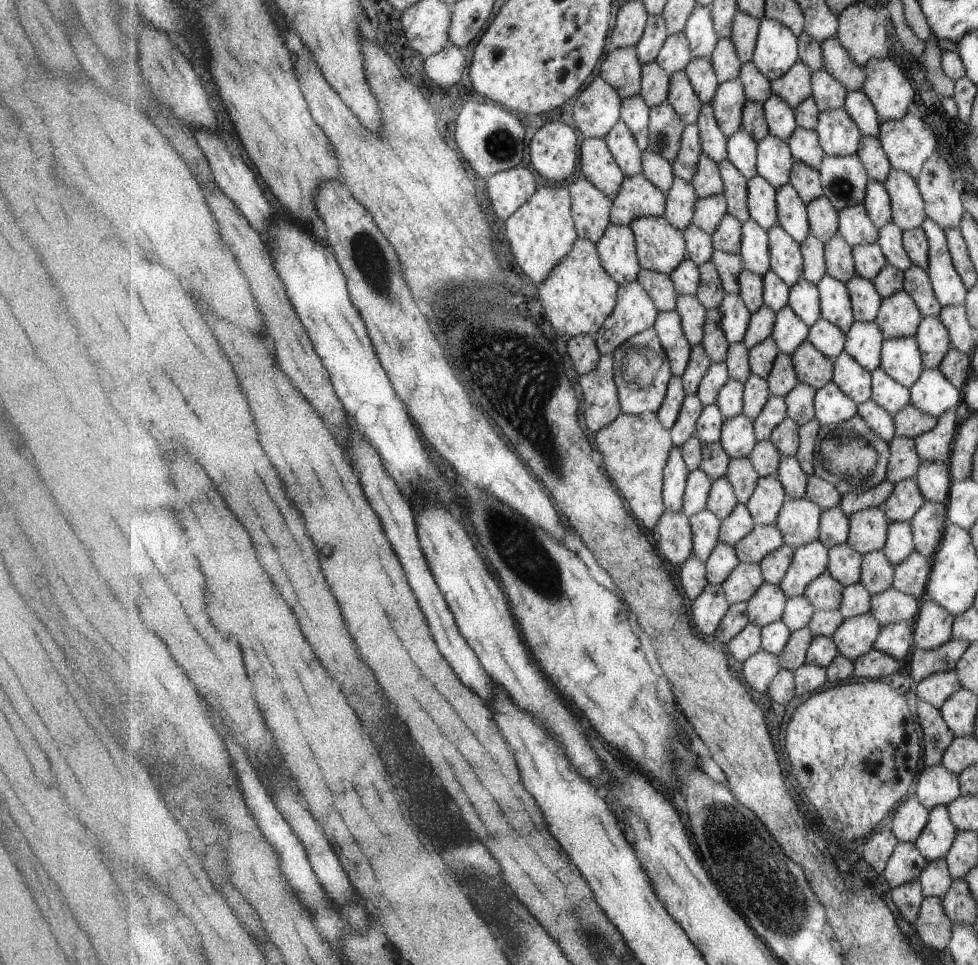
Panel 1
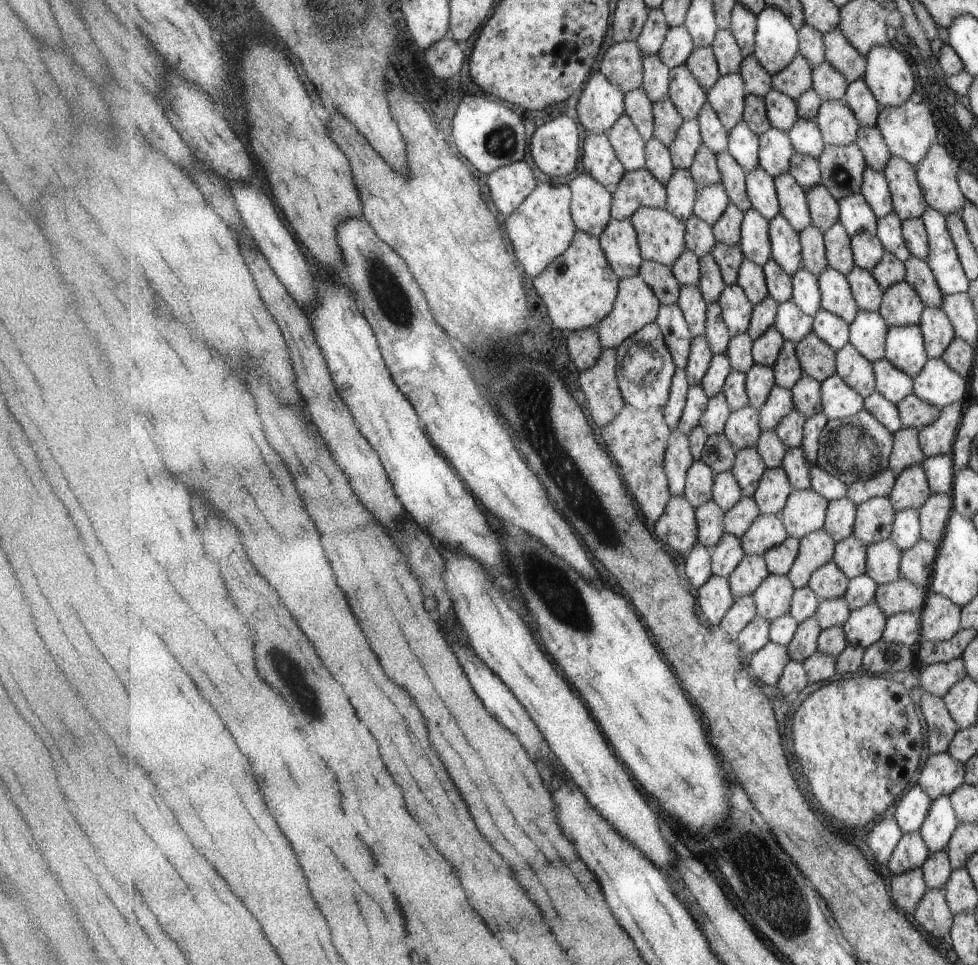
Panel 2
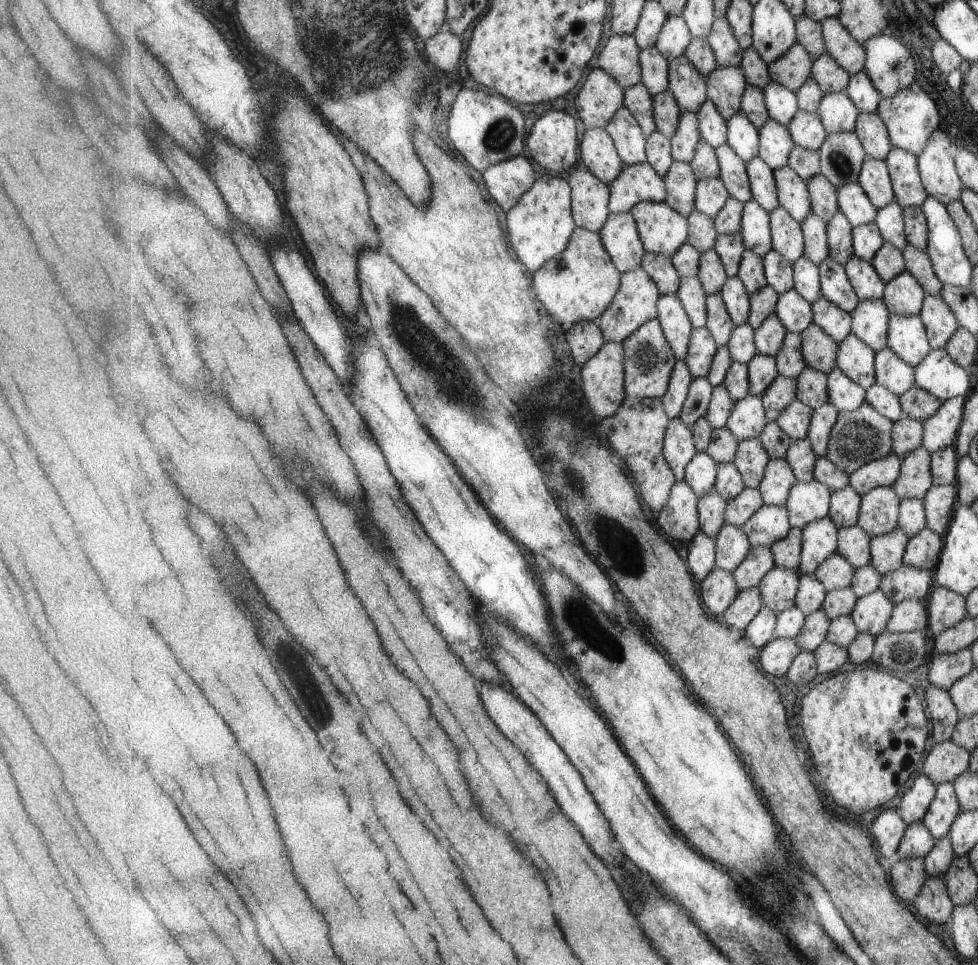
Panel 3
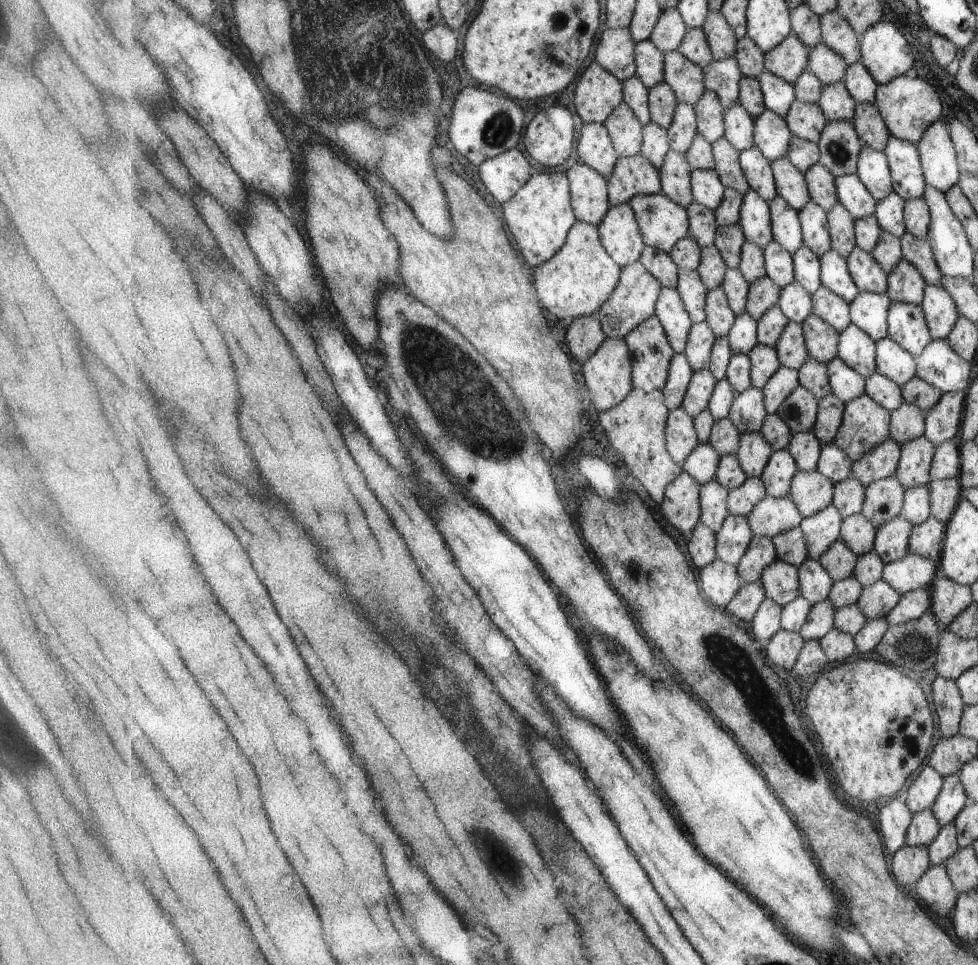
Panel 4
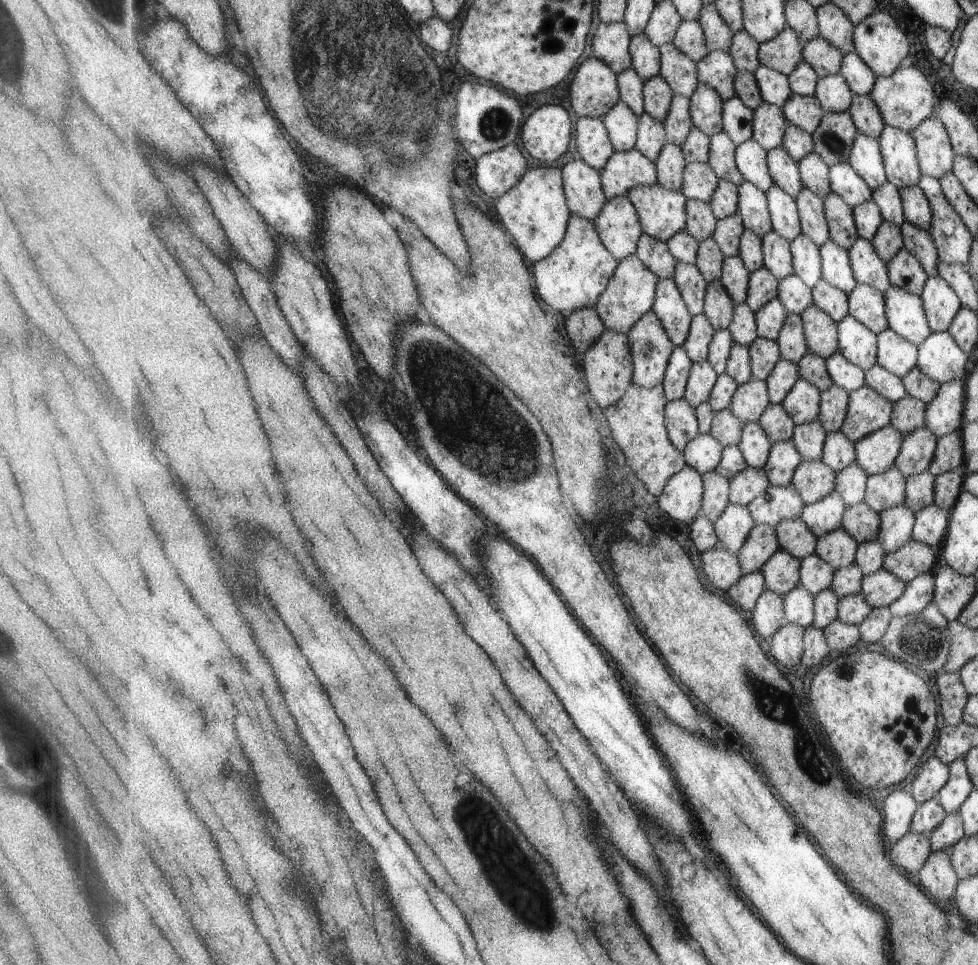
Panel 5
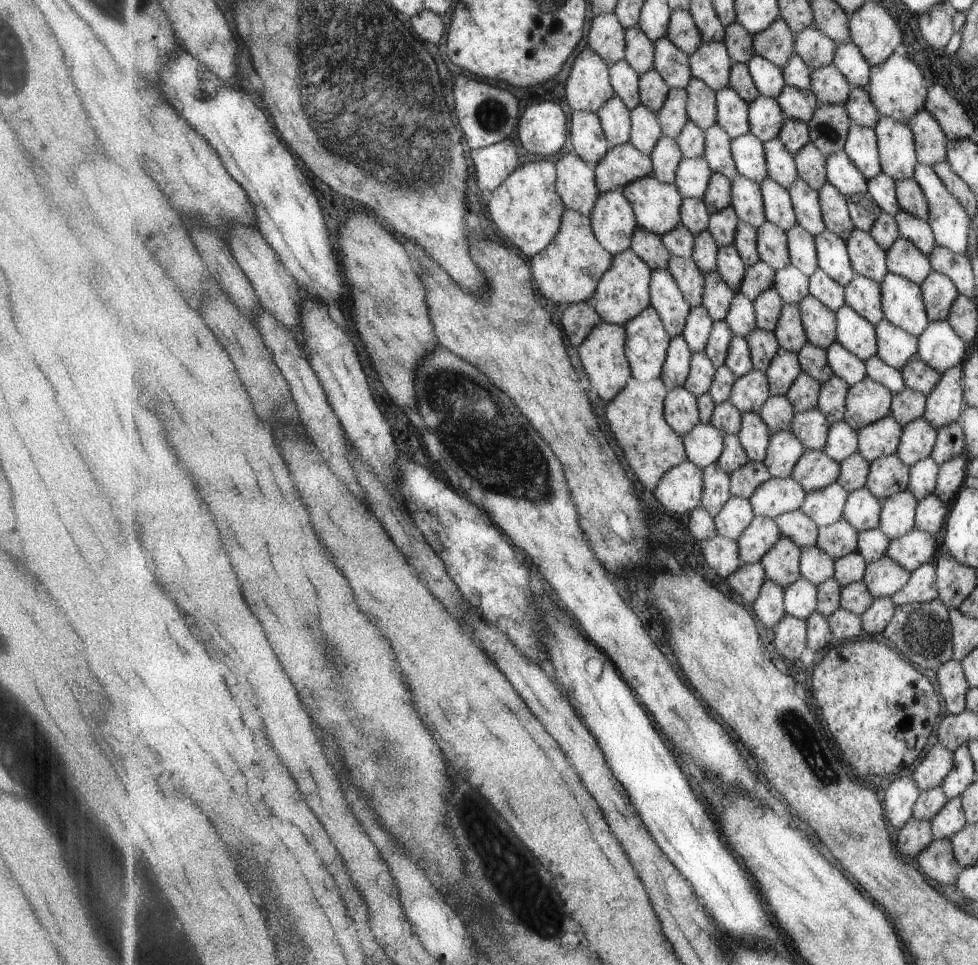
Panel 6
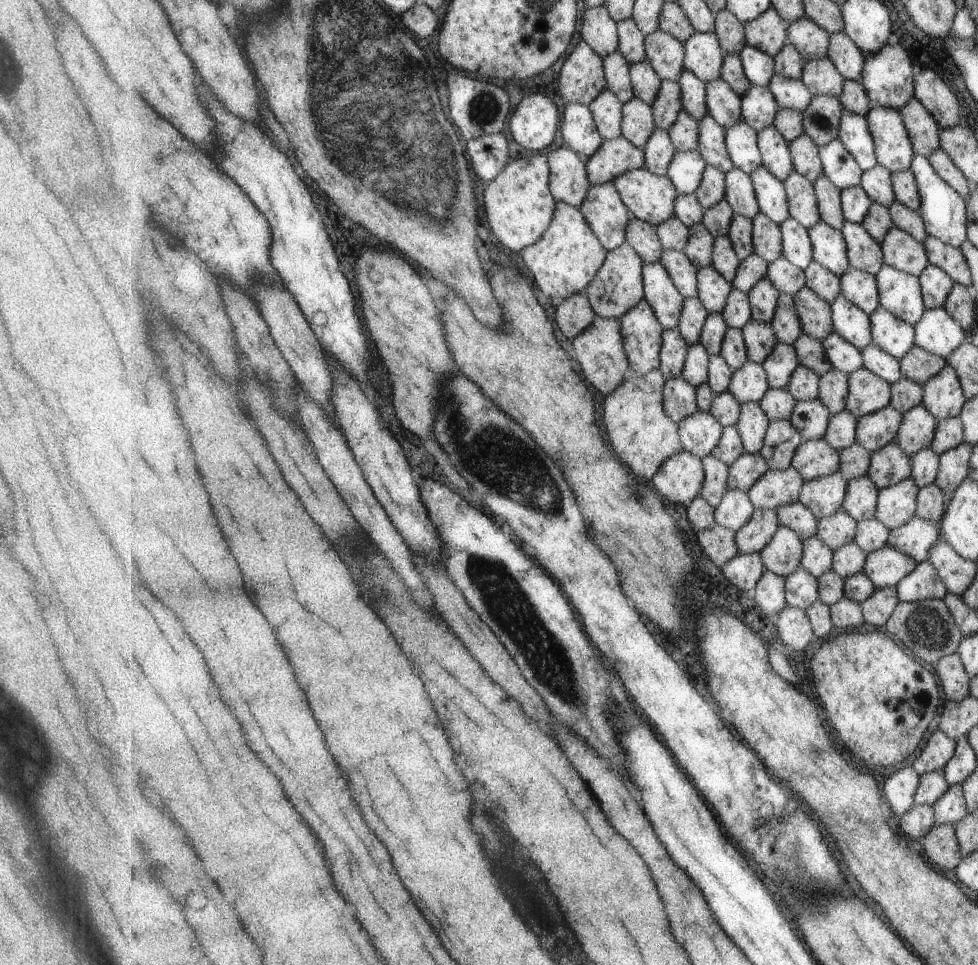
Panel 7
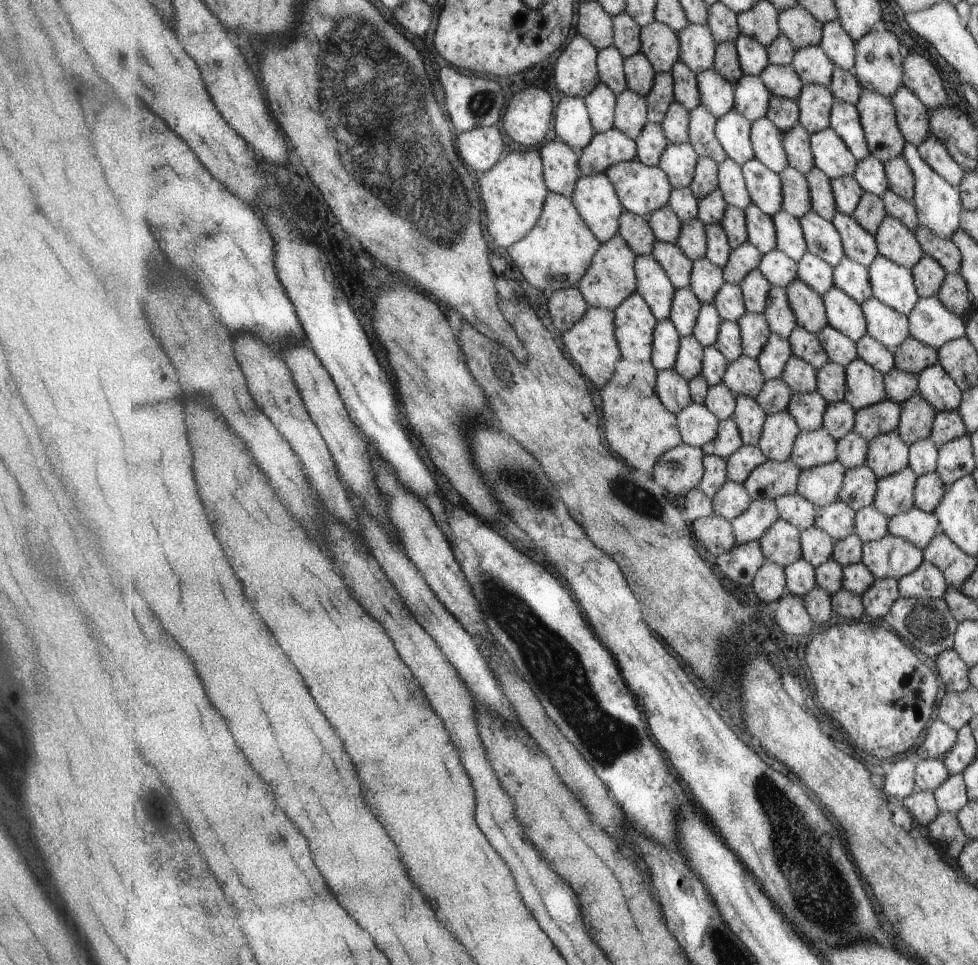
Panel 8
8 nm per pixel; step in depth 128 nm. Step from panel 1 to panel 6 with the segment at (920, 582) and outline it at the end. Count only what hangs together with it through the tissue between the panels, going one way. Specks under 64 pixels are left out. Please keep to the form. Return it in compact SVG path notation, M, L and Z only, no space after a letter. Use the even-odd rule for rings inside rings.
M936 493L931 494L918 503L915 527L933 535L939 534L950 514L945 502Z

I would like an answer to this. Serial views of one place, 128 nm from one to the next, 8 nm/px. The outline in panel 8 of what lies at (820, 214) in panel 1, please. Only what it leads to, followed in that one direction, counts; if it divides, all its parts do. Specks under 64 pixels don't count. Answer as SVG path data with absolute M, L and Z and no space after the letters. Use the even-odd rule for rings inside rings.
M801 121L783 134L783 144L786 146L789 164L805 175L816 167L811 148L811 135Z

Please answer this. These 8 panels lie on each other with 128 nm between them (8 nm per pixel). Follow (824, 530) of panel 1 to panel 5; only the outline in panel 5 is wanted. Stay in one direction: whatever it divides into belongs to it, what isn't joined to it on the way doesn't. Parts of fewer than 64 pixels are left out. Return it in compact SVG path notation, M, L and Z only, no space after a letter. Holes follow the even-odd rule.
M857 464L847 466L843 472L838 472L836 480L836 491L841 494L847 506L859 504L866 500L866 486L869 480L869 474Z

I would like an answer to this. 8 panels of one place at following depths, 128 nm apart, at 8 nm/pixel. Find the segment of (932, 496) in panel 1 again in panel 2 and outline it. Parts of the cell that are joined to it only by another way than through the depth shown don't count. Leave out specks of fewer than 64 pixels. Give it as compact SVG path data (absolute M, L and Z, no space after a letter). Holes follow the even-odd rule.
M953 455L926 457L922 465L926 468L932 494L952 496L956 475Z

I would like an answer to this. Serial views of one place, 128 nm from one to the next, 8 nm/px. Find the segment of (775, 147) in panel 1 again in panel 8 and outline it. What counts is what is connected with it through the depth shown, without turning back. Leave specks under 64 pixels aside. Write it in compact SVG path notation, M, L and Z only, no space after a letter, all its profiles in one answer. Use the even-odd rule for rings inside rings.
M744 74L739 84L735 85L735 109L751 122L767 117L771 98L773 94L761 77Z

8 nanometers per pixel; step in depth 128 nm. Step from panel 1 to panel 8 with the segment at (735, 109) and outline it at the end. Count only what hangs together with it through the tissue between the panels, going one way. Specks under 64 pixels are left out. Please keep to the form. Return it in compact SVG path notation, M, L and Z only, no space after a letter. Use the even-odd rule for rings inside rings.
M691 24L678 34L680 40L680 59L695 72L705 72L715 66L718 43L709 25Z

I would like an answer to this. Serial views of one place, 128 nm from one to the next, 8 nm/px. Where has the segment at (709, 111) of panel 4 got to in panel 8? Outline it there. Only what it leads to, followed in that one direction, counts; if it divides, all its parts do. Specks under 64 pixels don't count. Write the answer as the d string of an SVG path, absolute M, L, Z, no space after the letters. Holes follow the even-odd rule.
M679 59L673 68L676 101L680 102L687 112L693 112L702 105L698 74L695 74L685 62Z

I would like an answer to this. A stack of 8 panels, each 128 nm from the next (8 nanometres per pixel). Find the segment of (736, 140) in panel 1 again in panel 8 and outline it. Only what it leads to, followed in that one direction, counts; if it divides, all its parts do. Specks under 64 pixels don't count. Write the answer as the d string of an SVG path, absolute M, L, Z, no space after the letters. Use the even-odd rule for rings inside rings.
M714 68L698 74L702 104L718 118L735 109L735 85Z

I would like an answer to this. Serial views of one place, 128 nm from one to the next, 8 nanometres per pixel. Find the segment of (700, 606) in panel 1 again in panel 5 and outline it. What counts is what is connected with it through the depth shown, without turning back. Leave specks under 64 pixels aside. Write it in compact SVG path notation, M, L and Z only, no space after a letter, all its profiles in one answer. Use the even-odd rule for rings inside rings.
M720 544L715 550L707 552L701 559L703 572L708 581L715 588L724 592L728 593L744 575L739 555L729 552Z

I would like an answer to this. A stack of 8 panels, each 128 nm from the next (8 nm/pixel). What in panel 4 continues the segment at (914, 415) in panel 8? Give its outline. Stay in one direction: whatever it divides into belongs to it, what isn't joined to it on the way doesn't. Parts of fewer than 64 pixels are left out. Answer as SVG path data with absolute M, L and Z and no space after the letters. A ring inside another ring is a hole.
M925 435L913 442L902 444L902 459L895 476L902 481L906 490L931 482L930 472L935 453L936 446Z

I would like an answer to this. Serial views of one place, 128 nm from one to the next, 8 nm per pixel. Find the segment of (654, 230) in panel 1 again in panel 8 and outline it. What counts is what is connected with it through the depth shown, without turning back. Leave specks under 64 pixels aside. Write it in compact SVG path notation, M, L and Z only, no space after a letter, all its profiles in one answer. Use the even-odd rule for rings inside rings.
M639 160L617 163L614 167L609 168L605 174L615 185L625 210L634 212L643 218L649 218L653 212L665 208L674 191L670 176L667 176L661 167L650 167Z

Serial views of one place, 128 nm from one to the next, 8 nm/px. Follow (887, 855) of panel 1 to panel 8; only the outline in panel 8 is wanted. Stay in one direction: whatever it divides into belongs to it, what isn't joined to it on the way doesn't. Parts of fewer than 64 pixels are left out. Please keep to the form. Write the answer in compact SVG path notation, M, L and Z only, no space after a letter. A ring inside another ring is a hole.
M916 758L901 759L885 768L884 790L893 799L904 801L916 788Z

